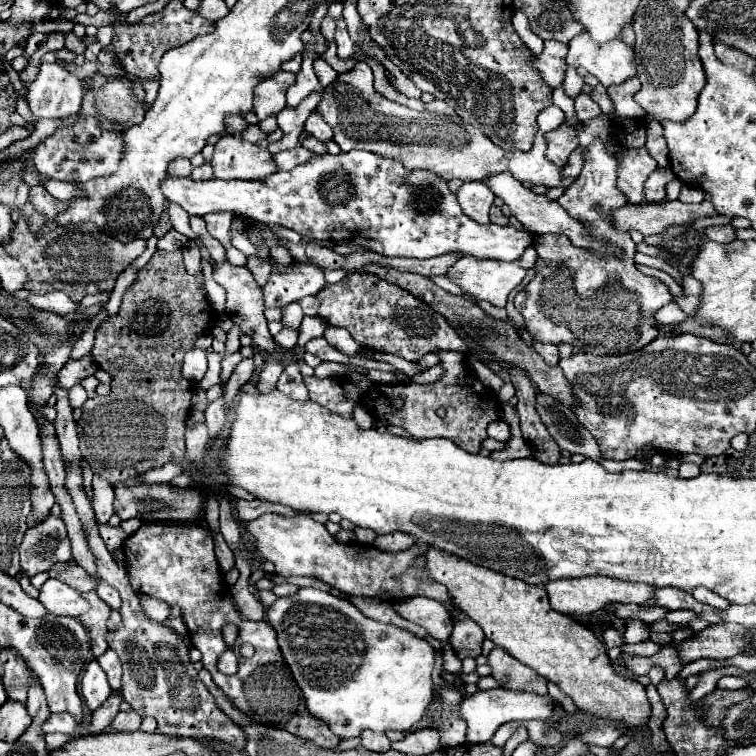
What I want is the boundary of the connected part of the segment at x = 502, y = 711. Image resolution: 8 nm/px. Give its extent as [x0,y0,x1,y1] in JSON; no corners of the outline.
[453,689,555,744]

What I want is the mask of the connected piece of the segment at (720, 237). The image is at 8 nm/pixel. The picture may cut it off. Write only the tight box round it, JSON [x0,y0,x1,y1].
[705,225,736,243]

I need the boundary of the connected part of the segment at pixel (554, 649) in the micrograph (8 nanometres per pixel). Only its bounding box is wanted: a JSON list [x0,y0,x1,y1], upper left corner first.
[423,547,651,729]

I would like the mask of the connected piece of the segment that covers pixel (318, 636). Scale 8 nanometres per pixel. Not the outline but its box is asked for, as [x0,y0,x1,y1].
[267,587,435,739]

